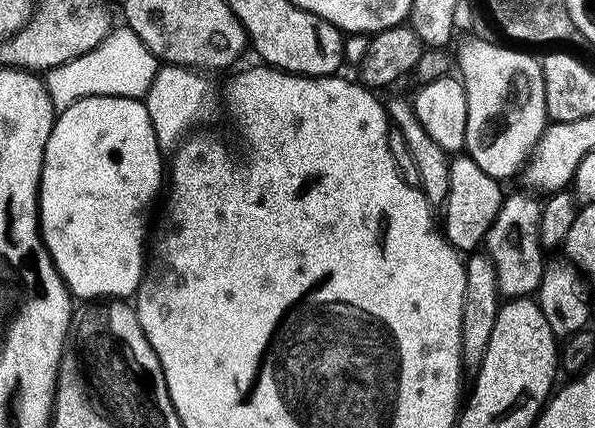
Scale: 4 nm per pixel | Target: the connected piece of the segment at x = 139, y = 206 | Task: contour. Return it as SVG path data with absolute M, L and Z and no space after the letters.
M86 97L66 110L58 113L53 120L52 133L44 148L44 162L40 172L40 196L38 198L38 220L40 236L44 239L49 253L52 254L64 284L68 286L73 298L100 297L96 299L128 299L140 286L140 278L144 276L146 264L146 245L144 249L144 228L147 227L148 208L152 205L152 196L160 189L160 180L166 177L166 161L160 158L162 142L156 138L152 120L148 114L147 104L143 100L130 97Z

